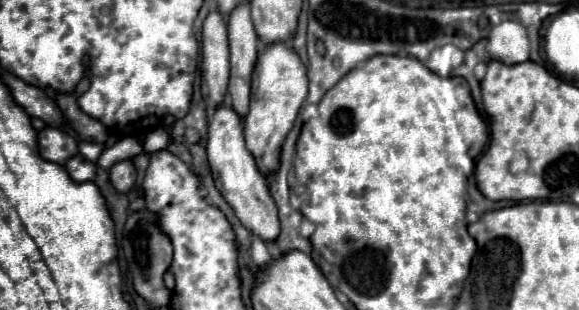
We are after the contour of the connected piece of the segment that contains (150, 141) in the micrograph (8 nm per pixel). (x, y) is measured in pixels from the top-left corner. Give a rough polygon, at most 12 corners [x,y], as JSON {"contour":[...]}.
{"contour":[[163,129],[145,137],[145,153],[161,151],[169,141]]}

